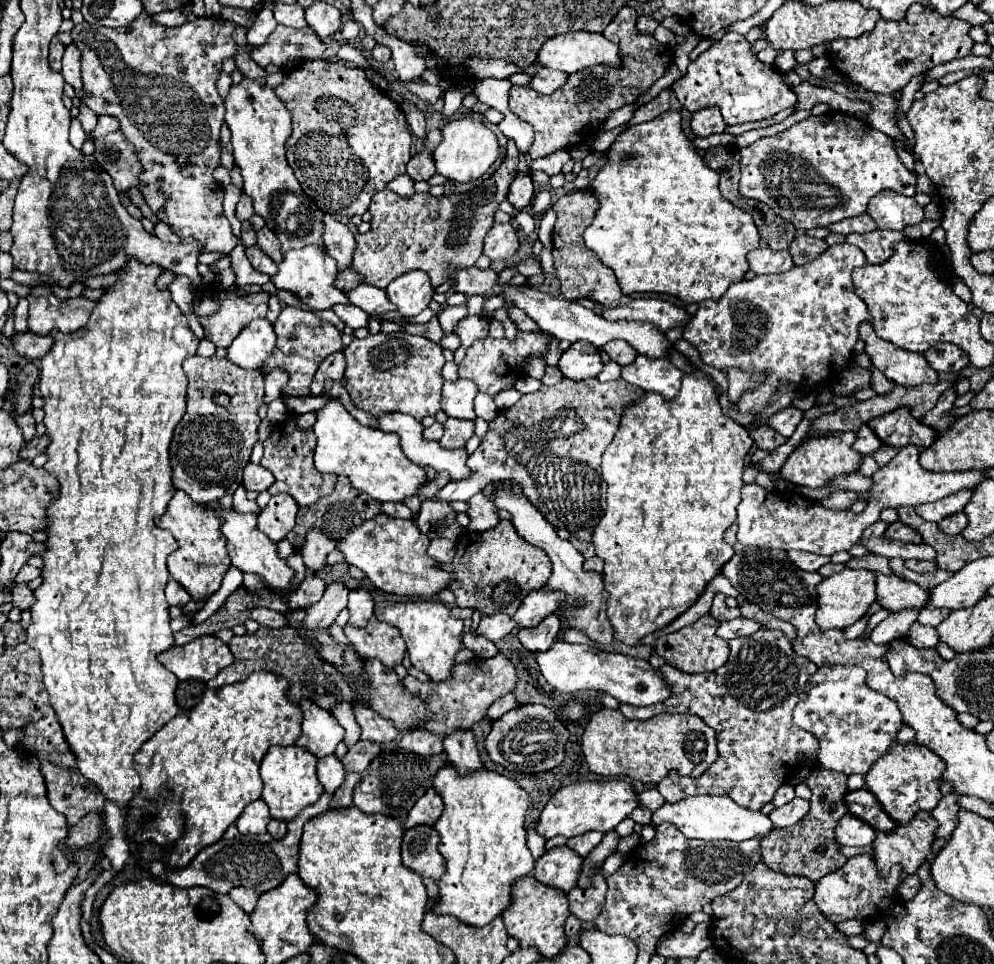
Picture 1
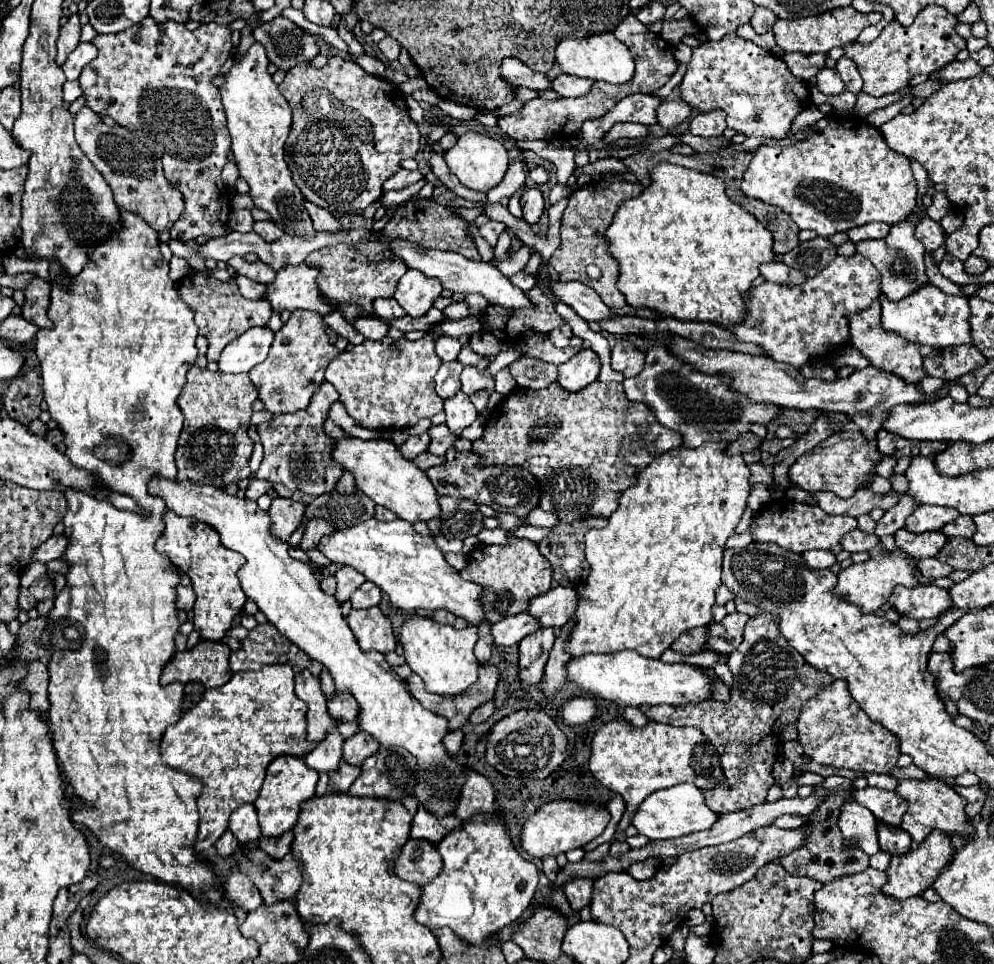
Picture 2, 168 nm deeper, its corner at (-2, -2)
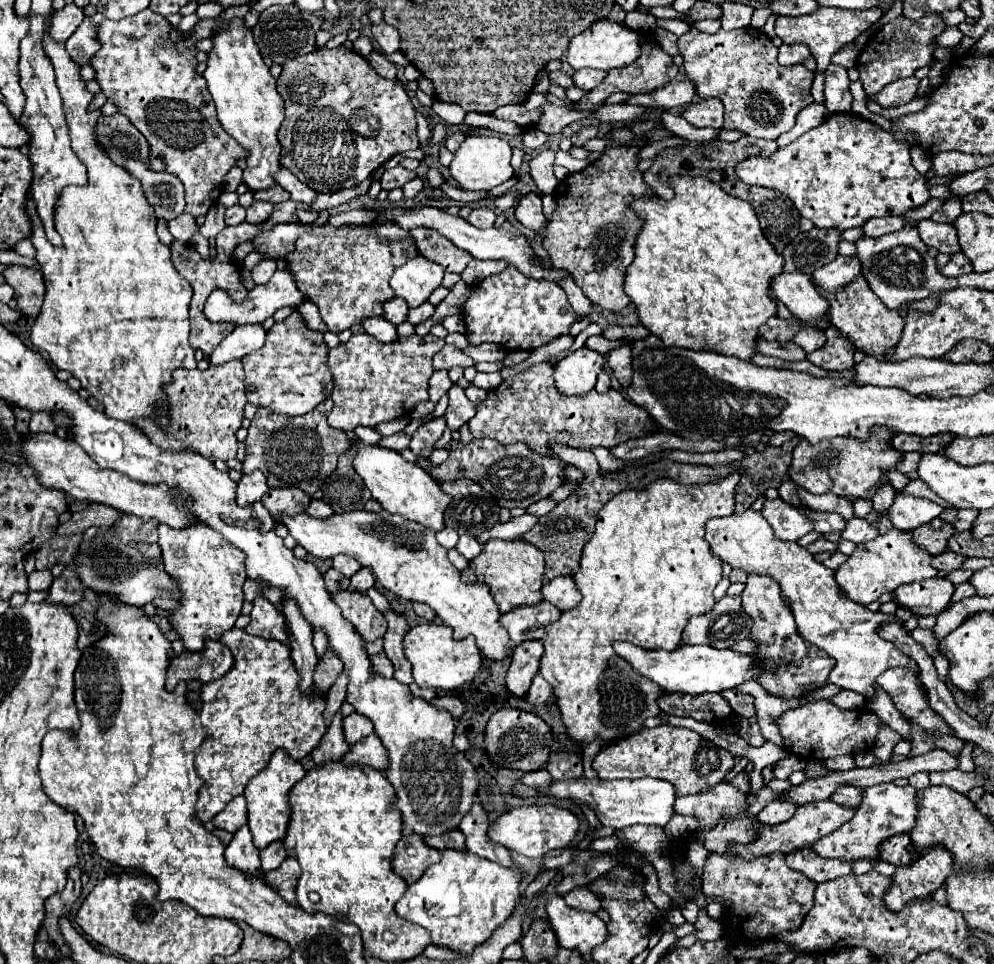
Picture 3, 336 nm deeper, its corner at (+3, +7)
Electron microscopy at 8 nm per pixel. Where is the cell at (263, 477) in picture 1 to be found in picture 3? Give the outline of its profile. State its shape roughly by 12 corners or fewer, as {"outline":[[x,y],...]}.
{"outline":[[262,472],[244,474],[238,482],[240,506],[262,500],[268,484]]}

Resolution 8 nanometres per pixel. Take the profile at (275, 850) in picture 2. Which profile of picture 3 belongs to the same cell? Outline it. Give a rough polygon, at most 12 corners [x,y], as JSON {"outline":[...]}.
{"outline":[[282,842],[260,850],[262,870],[280,868],[288,858]]}

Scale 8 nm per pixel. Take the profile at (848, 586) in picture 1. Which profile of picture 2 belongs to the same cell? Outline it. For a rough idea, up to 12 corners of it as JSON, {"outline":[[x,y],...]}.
{"outline":[[899,551],[839,573],[835,597],[875,613],[893,587],[915,587]]}

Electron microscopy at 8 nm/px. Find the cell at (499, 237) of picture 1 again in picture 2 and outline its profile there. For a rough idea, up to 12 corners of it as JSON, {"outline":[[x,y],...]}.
{"outline":[[487,221],[479,227],[481,235],[491,247],[497,239],[505,225],[499,221]]}

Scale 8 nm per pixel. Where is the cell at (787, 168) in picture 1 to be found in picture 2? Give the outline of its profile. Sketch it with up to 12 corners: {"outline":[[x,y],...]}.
{"outline":[[865,119],[757,147],[741,191],[821,237],[917,209]]}

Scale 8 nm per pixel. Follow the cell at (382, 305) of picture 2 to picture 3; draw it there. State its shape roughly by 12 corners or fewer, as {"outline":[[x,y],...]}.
{"outline":[[402,298],[384,304],[384,318],[392,324],[406,322],[408,304]]}

